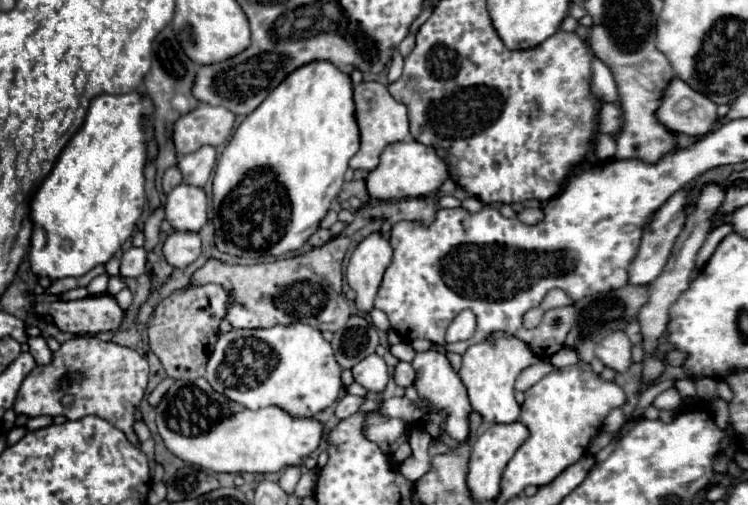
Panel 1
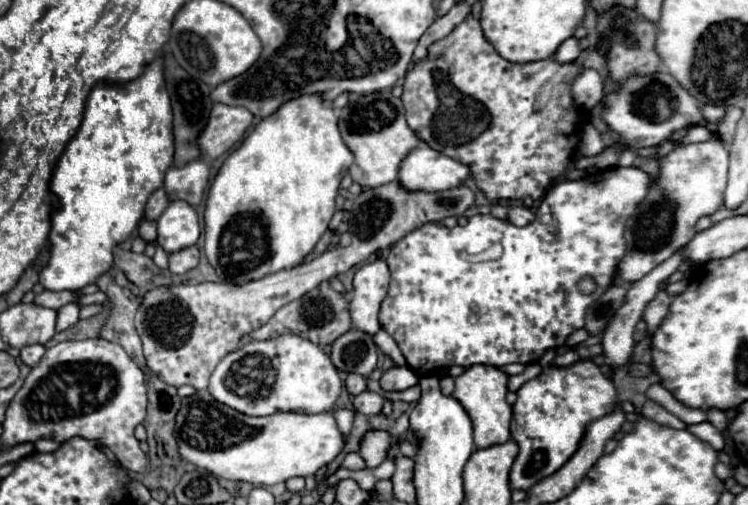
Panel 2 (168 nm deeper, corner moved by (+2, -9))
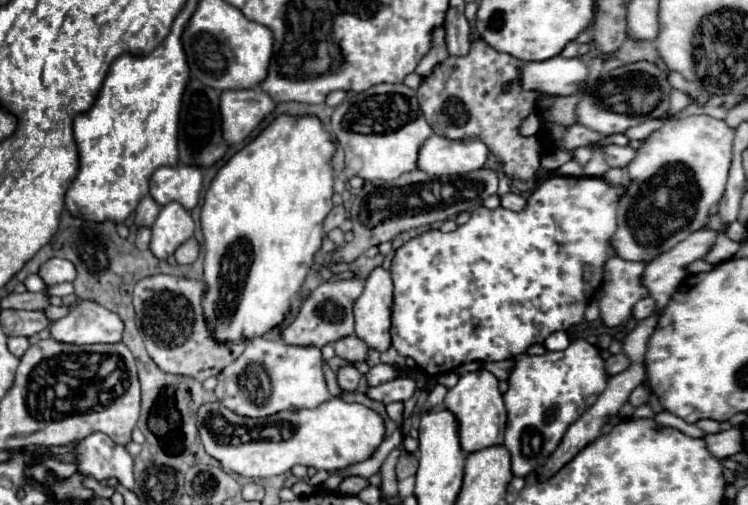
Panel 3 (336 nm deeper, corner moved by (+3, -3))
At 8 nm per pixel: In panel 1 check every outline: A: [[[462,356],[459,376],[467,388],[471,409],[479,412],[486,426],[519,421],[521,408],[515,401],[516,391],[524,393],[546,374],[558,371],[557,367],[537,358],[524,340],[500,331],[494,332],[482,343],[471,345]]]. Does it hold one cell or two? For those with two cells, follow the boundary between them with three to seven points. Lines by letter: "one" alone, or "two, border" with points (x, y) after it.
A: two, border (540, 361), (529, 365), (516, 378), (513, 385), (516, 390)

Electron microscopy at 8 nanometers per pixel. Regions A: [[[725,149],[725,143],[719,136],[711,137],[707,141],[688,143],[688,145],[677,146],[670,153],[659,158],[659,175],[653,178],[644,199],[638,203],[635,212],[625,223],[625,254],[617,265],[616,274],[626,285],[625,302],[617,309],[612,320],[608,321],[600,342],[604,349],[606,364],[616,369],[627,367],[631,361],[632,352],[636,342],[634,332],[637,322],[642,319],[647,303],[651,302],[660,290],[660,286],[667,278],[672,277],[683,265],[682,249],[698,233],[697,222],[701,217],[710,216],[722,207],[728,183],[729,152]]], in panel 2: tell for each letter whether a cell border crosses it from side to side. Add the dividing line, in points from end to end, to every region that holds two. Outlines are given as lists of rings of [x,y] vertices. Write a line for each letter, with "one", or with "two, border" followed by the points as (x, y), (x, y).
A: two, border (681, 250), (679, 249), (660, 262), (639, 280), (627, 284)

